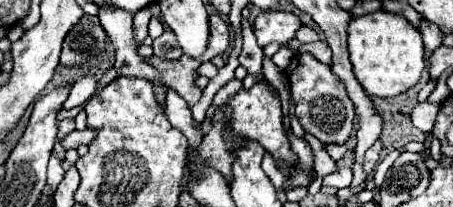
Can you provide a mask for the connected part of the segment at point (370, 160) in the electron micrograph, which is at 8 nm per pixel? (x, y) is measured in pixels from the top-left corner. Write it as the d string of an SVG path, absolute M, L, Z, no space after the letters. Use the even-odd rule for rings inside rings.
M375 141L373 147L365 153L365 171L367 173L373 173L373 167L379 165L379 153L383 149L383 143L381 141Z

